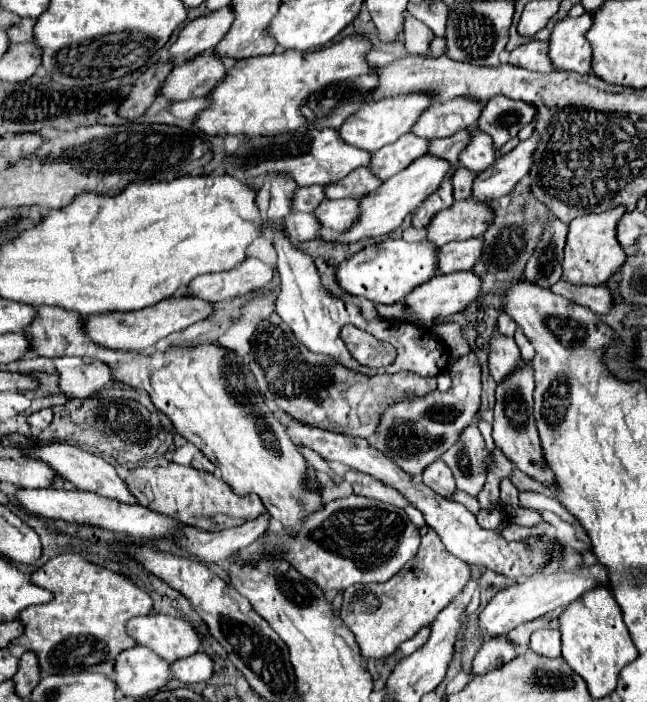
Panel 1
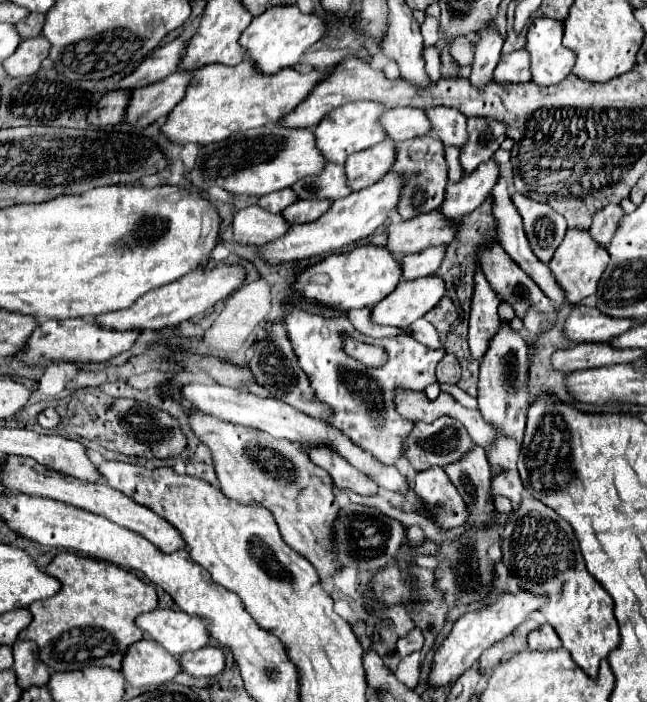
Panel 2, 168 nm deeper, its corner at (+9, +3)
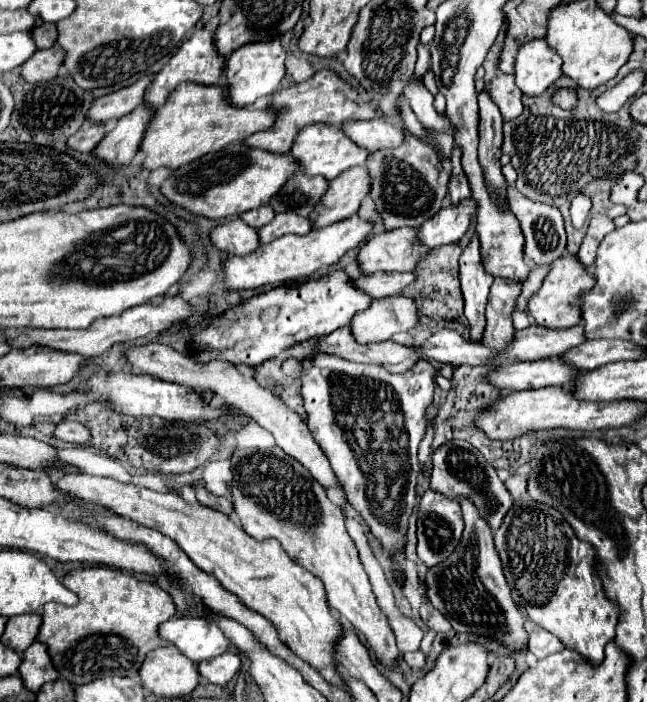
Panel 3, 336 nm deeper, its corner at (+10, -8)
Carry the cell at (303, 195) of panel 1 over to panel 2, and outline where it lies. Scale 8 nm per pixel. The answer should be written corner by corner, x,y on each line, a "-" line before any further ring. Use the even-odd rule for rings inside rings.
281,189
277,193
269,193
269,195
263,195
259,199
259,205
271,213
283,213
293,201
297,201
297,195
293,189

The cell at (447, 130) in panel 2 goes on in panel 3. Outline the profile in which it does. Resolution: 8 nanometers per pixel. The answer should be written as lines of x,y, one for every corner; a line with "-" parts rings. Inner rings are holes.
412,80
412,84
408,84
408,92
404,92
404,96
410,100
410,106
412,106
414,114
418,116
418,120
426,128
434,128
436,132
444,132
444,134
454,134
454,128
450,126
446,116
436,114
434,96
422,84
416,84

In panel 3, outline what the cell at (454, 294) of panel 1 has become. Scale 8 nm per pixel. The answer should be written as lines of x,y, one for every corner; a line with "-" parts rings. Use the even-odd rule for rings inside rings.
390,296
384,300
374,300
370,308
358,312
352,322
352,334
356,342
384,342
396,332
406,332
416,326
416,304
412,298

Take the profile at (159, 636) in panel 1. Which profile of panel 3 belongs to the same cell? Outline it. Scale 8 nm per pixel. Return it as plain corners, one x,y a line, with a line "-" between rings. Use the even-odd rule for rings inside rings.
180,616
166,620
160,626
160,638
172,642
194,662
210,660
230,650
224,632
212,620
204,620
200,616

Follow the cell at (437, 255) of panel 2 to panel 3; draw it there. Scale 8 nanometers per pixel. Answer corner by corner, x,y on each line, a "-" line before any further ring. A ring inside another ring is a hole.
354,264
346,266
346,274
350,276
352,284
360,288
364,294
368,294
372,300
384,296
396,296
404,286
408,286
414,280
412,272
404,272
404,274
378,272
376,276
362,276

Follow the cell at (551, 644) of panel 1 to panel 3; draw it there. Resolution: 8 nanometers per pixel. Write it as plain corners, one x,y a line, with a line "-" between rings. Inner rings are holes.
536,626
536,628
530,632
528,648
530,648
530,652
532,652
536,658
546,658
546,656
550,656
550,654
556,654
556,652
564,650
564,644
562,644
554,634
550,634
548,630

